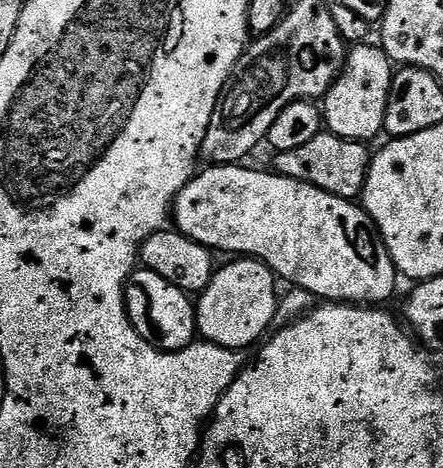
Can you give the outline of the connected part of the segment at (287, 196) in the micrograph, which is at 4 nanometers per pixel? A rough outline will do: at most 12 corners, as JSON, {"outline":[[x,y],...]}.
{"outline":[[208,165],[173,226],[331,304],[387,304],[397,271],[362,205]]}

